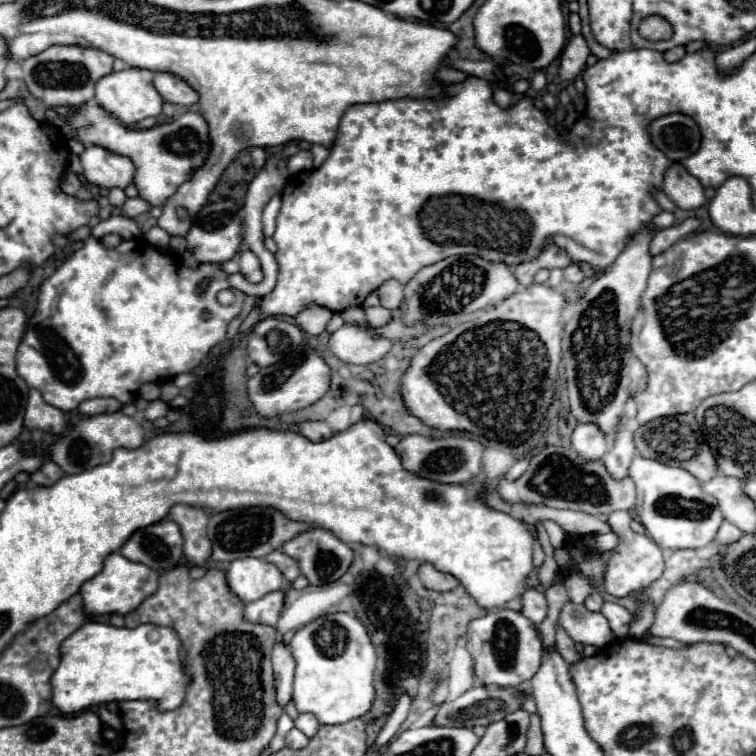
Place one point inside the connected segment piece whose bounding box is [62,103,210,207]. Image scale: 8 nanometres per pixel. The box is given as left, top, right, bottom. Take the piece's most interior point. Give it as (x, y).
(163, 156)

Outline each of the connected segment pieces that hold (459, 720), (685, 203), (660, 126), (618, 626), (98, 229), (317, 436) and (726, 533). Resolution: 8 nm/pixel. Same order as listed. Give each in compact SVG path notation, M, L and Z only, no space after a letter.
M476 685L462 693L458 699L442 703L432 725L468 729L476 725L490 725L516 711L520 705L522 703L516 697L514 689L502 689L496 685Z
M672 163L664 173L662 191L680 207L680 209L696 209L706 203L704 189L700 181L690 175L684 165Z
M682 113L658 117L648 127L650 139L670 161L684 161L700 149L700 129L696 121Z
M604 603L602 607L602 615L608 619L610 623L610 629L614 631L614 635L618 639L624 639L628 637L628 625L630 625L630 611L618 603Z
M112 215L106 221L100 221L96 227L92 227L92 235L96 239L102 239L108 233L116 233L122 239L138 239L138 237L142 237L138 225L132 219L124 217L124 215Z
M302 421L302 423L298 425L298 431L300 431L304 437L312 439L312 441L328 439L328 437L332 437L332 433L334 433L326 421Z
M724 521L722 527L720 527L720 531L718 531L718 535L716 535L716 539L714 539L714 545L720 547L720 545L726 545L726 543L732 543L732 541L736 541L740 535L742 535L742 531L740 531L736 525Z

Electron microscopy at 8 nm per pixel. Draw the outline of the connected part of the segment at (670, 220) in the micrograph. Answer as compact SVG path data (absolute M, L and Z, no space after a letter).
M662 211L658 213L652 221L650 221L652 229L666 229L666 227L672 227L674 225L674 213L672 211Z

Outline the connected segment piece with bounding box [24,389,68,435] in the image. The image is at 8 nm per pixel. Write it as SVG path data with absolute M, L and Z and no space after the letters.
M30 389L30 397L28 397L28 405L26 405L26 415L24 415L24 425L28 429L42 429L48 433L64 433L66 431L66 421L64 421L64 413L52 405L48 405L40 391Z

